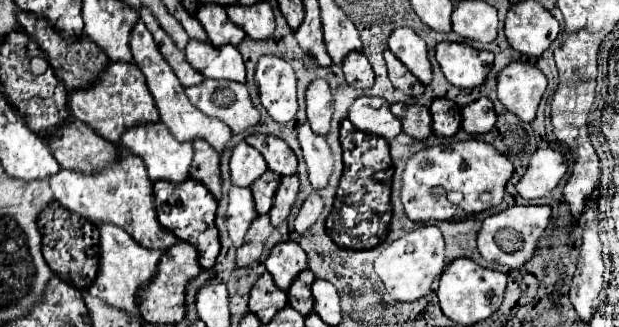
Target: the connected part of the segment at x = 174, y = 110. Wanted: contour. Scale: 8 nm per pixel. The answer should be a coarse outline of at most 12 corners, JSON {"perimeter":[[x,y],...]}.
{"perimeter":[[131,29],[133,61],[159,119],[175,139],[209,141],[219,153],[231,129],[185,95],[151,33]]}

